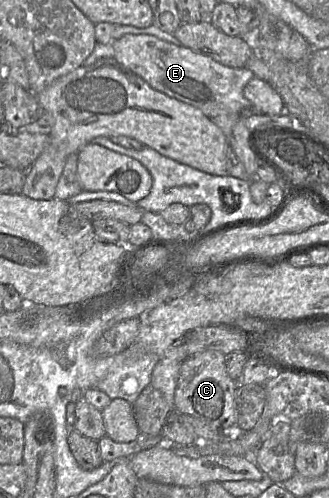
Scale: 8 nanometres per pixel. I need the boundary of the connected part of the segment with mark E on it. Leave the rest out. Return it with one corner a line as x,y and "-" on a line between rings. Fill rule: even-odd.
125,34
113,40
111,46
114,49
113,58
121,66
141,77
154,89
198,108
211,120
225,112
256,112
244,96
246,84
255,76
246,67
232,68
193,49
147,34

